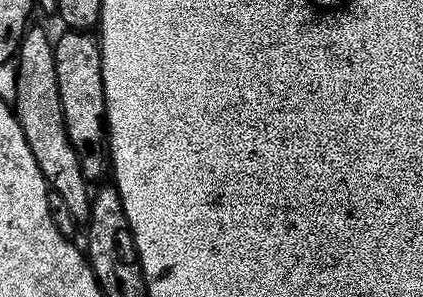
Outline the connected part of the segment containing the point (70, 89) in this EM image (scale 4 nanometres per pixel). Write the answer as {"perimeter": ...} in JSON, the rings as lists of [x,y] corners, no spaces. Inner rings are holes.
{"perimeter":[[[66,31],[63,37],[53,42],[54,62],[56,63],[56,79],[60,91],[60,107],[64,111],[64,127],[68,131],[68,139],[79,157],[83,175],[90,183],[98,183],[108,173],[108,126],[106,124],[106,96],[104,95],[104,79],[102,78],[102,47],[99,38],[90,31]]]}

